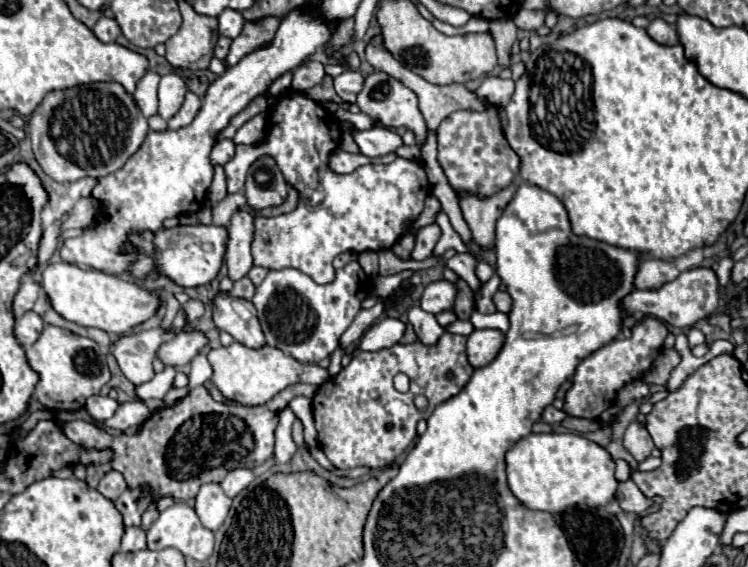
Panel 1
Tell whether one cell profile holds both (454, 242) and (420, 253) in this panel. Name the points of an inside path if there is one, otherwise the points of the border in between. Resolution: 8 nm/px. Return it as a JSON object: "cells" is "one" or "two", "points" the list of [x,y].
{"cells":"two","points":[[432,255],[434,247],[438,244],[438,241],[442,236],[442,230],[440,229],[438,223],[435,222]]}

